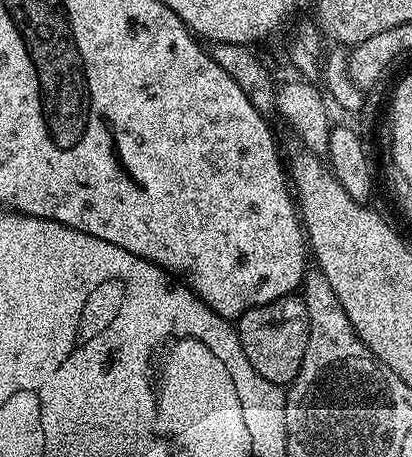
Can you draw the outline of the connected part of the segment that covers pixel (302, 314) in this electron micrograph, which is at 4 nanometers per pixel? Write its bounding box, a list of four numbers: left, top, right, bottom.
[235,293,309,388]

